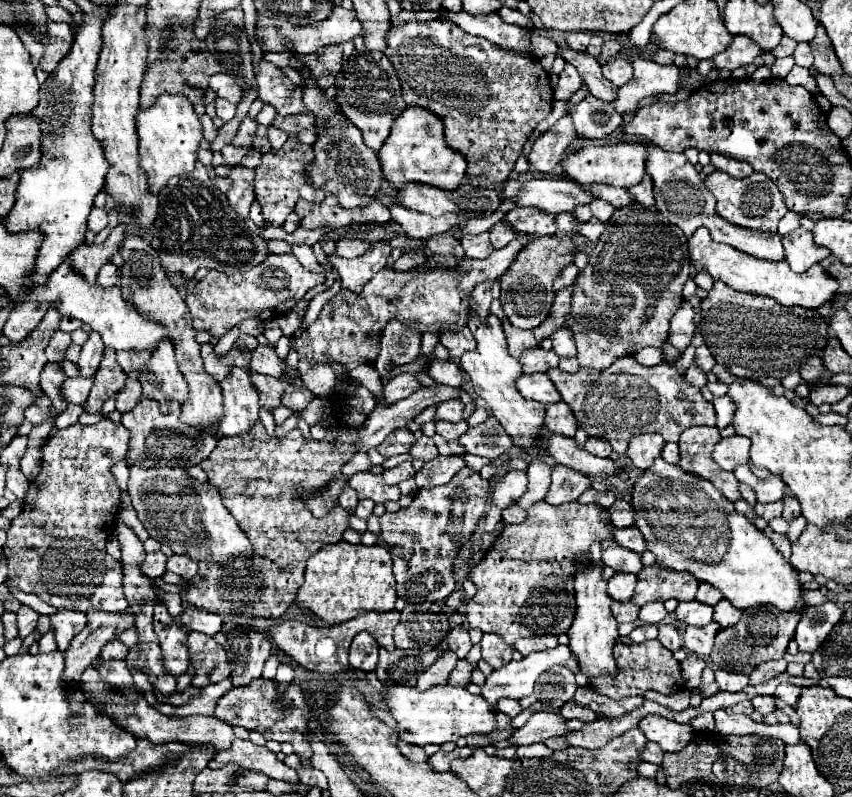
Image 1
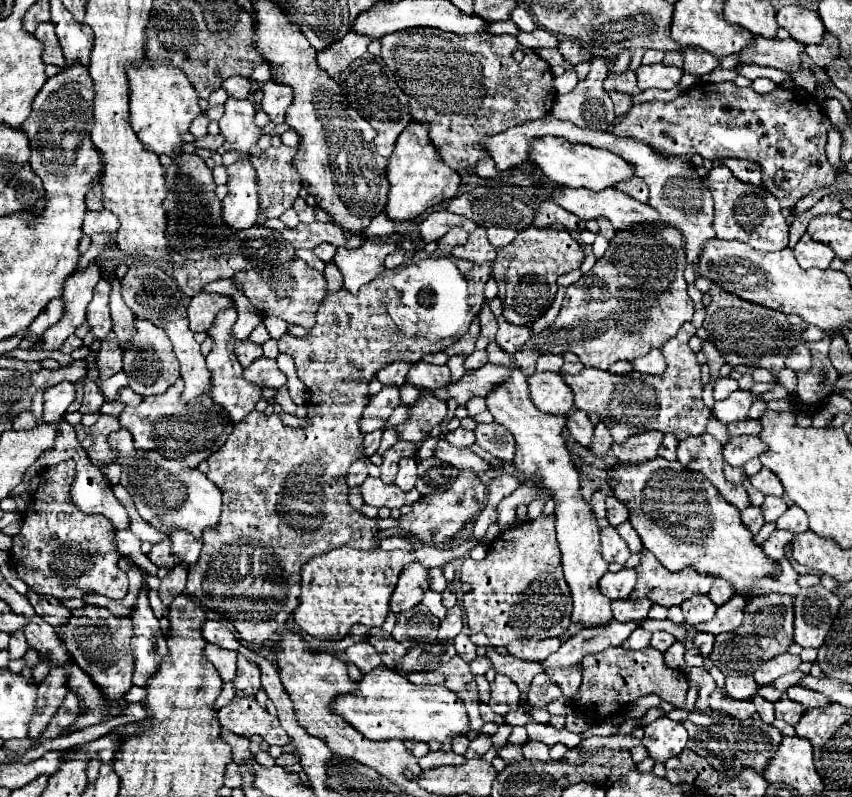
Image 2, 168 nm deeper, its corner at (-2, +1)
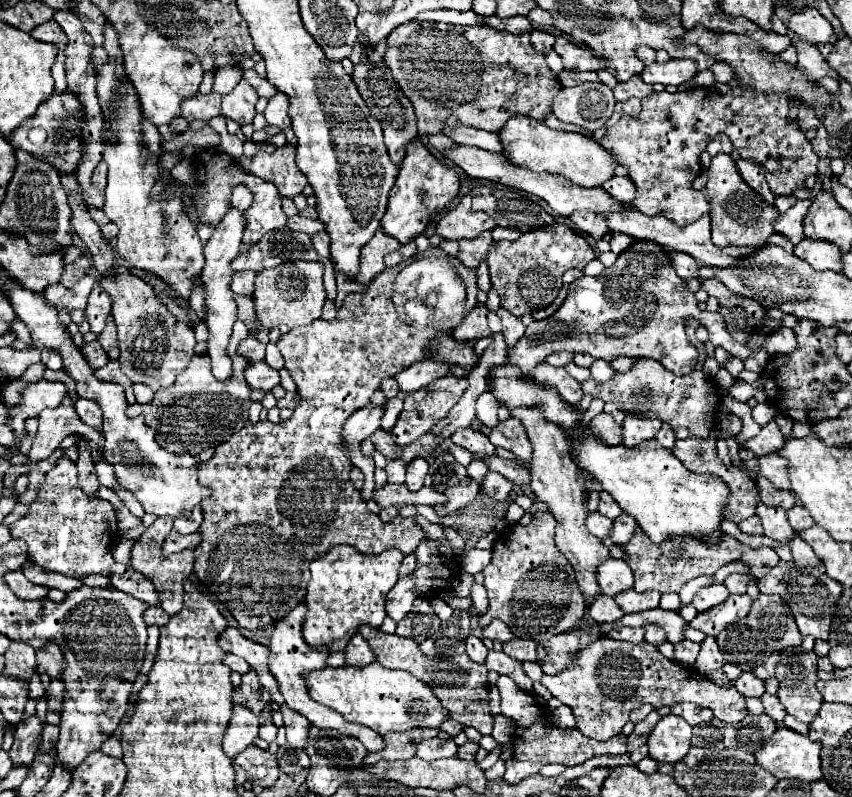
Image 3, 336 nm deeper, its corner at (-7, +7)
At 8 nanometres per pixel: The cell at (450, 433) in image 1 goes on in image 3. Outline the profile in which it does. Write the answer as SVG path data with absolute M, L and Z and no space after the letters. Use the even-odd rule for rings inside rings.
M471 427L455 431L455 435L451 435L451 441L455 445L461 445L467 451L475 453L477 457L495 455L495 447L493 447L493 443L489 443L489 437L483 435L481 431L471 431Z

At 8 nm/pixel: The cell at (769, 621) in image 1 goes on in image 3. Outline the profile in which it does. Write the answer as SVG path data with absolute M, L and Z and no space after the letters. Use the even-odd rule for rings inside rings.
M763 593L753 601L753 607L745 619L741 619L739 623L733 623L731 627L725 627L717 635L717 643L723 653L725 663L733 663L741 671L753 671L773 651L783 651L787 647L799 647L801 641L803 637L799 635L799 629L795 627L795 619L787 603L783 603L779 595L763 595Z

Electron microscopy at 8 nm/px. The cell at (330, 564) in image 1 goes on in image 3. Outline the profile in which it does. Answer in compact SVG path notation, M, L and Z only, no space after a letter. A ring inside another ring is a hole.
M335 545L327 555L315 559L311 563L311 581L305 597L305 641L311 647L329 647L331 651L343 651L361 623L381 627L387 615L387 591L391 591L399 579L403 557L405 555L395 549L387 549L379 555L363 555L357 553L351 545Z

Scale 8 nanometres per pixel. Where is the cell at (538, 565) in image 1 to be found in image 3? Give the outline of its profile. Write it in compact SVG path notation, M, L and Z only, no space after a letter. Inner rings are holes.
M547 511L545 519L539 519L527 527L519 523L511 523L505 527L505 531L497 537L493 545L493 559L483 569L485 575L485 589L489 597L489 609L479 615L479 627L485 629L493 619L501 619L509 631L519 639L531 639L531 641L547 641L557 633L571 631L579 627L583 615L585 615L585 599L577 589L575 575L571 571L571 565L563 557L563 553L555 547L555 517Z

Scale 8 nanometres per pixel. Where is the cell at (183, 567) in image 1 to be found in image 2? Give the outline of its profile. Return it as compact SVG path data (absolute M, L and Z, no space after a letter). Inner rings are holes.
M174 531L170 535L170 541L172 541L174 555L178 555L182 563L192 565L194 561L198 561L198 555L200 555L200 549L202 549L202 541L200 539L192 537L186 531Z

